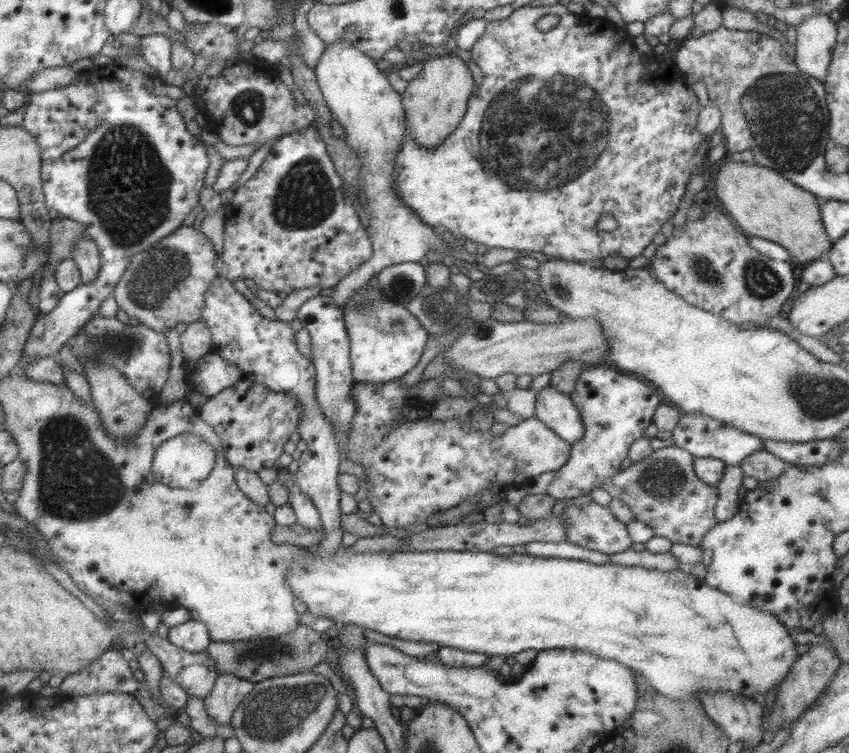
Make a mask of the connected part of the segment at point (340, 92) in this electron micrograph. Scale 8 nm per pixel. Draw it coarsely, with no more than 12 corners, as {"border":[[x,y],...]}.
{"border":[[349,40],[312,70],[361,164],[371,256],[339,310],[382,268],[454,249],[394,192],[402,97]]}

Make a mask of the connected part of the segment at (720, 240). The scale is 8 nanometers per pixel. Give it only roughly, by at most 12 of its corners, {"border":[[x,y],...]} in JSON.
{"border":[[721,210],[672,230],[649,272],[686,303],[760,327],[795,294]]}

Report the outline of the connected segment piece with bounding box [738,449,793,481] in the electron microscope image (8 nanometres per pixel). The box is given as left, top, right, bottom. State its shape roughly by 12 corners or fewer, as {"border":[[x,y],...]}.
{"border":[[763,449],[738,462],[744,476],[757,481],[782,474],[783,462]]}

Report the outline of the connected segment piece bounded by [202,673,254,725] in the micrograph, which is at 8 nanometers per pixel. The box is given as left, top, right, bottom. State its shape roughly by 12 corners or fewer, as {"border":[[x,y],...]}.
{"border":[[219,673],[202,698],[217,724],[229,725],[253,682]]}

